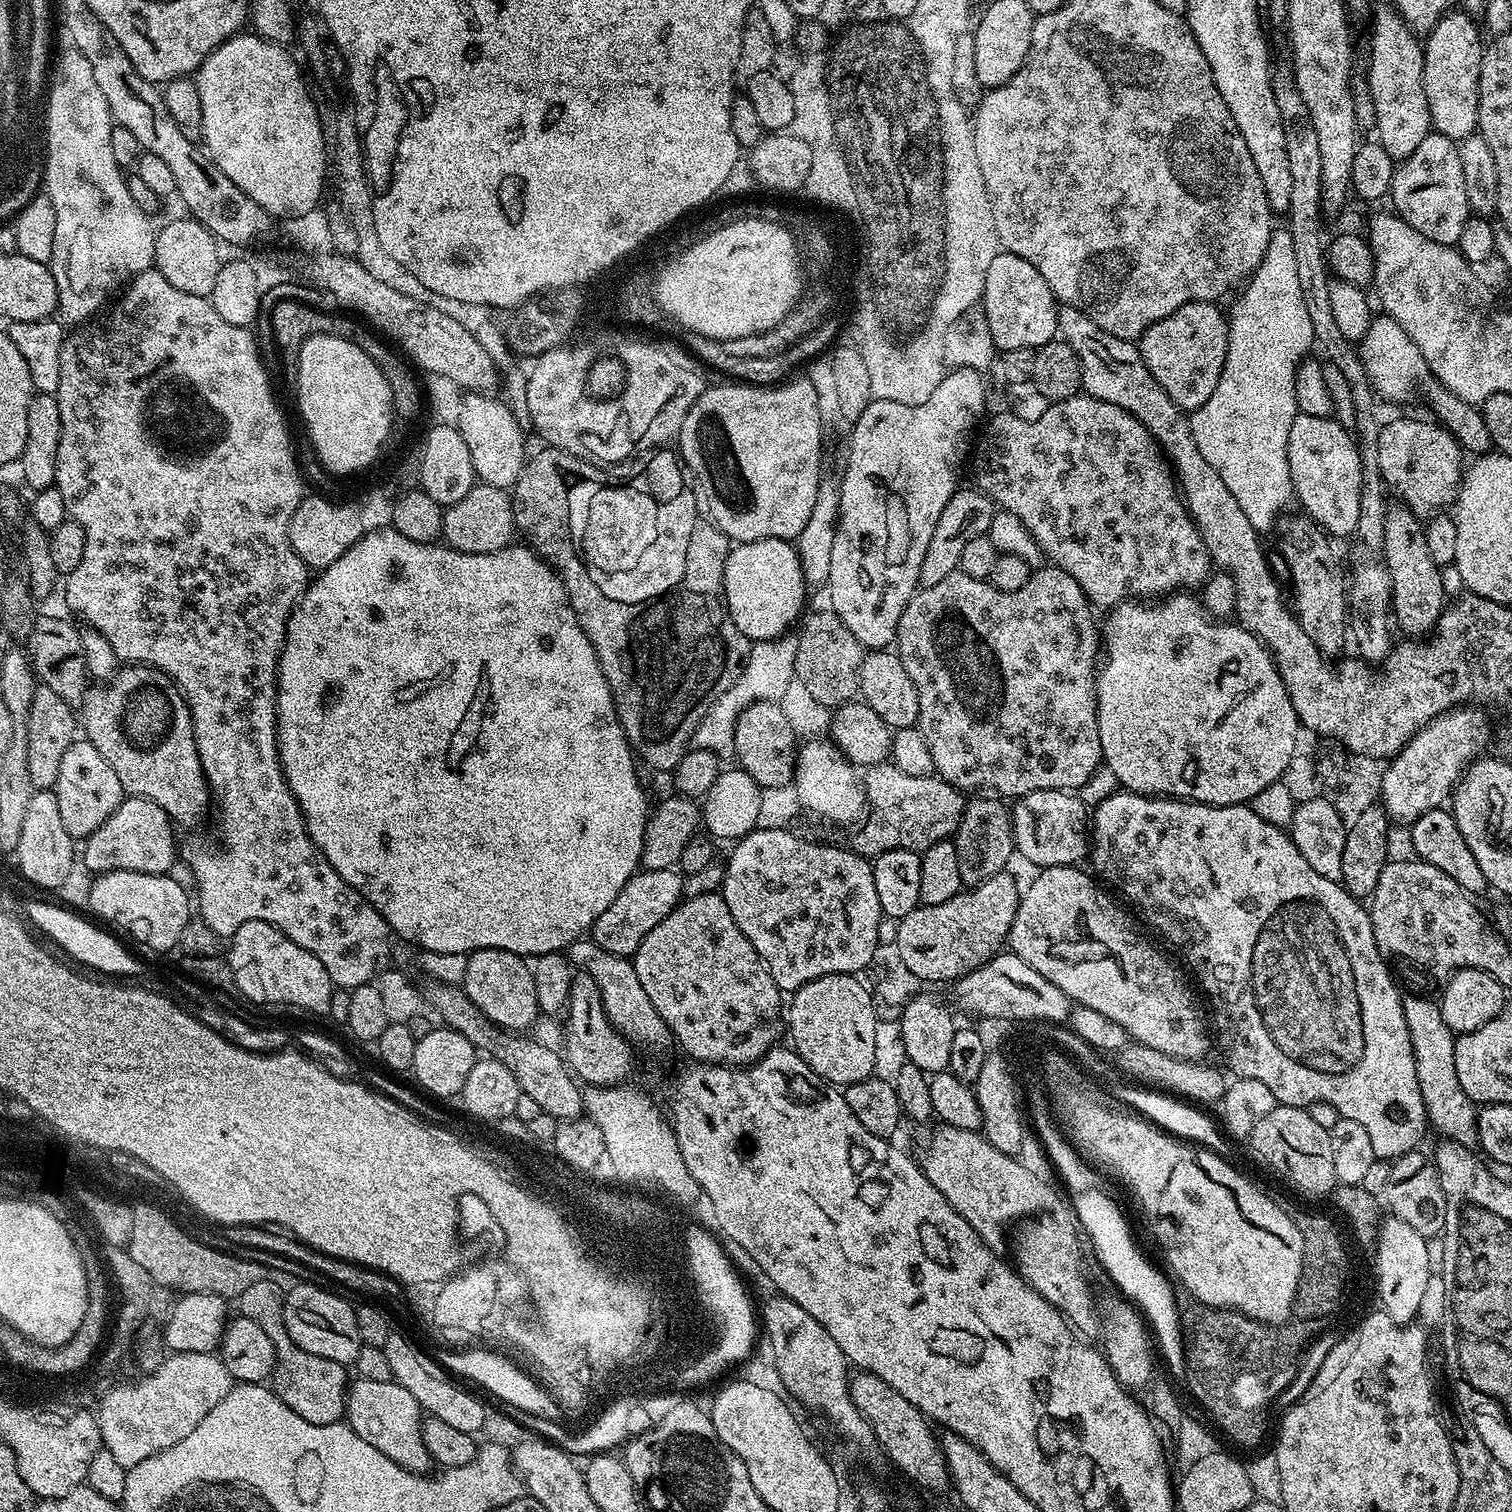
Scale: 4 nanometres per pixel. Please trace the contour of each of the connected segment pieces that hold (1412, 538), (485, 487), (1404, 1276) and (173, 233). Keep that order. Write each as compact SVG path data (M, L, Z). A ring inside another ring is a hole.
M1399 502L1387 505L1384 565L1392 579L1391 615L1395 627L1400 627L1408 638L1427 637L1435 629L1446 607L1444 580L1440 577L1442 568L1434 562L1434 558L1430 558L1424 524Z
M477 482L466 498L444 508L442 540L447 547L456 548L460 552L486 554L509 547L514 540L515 527L511 495L498 486Z
M1389 1215L1381 1223L1380 1237L1376 1239L1374 1292L1380 1295L1379 1307L1399 1324L1413 1323L1428 1296L1428 1279L1432 1276L1428 1244L1425 1236L1396 1216Z
M191 218L172 220L163 229L157 231L154 242L154 267L157 272L177 290L186 290L186 294L198 294L211 297L214 281L218 279L218 270L222 263L221 245L206 226Z

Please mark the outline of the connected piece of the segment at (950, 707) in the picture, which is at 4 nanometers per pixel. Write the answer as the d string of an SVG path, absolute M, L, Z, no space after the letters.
M1055 566L1047 567L1037 567L1029 575L1026 586L1013 592L998 590L987 580L970 578L970 574L959 570L951 572L946 578L942 578L942 582L929 588L921 587L913 594L896 627L894 651L900 657L902 666L906 666L906 674L910 674L914 690L918 690L916 727L919 728L922 738L926 738L930 758L934 758L935 775L947 784L953 784L961 793L1019 798L1034 790L1079 790L1097 768L1101 767L1104 755L1098 734L1096 678L1098 661L1102 656L1102 632L1098 627L1098 620L1096 624L1092 617L1094 609L1084 597L1082 586L1078 586L1078 582L1074 582L1074 578L1066 574L1066 570Z

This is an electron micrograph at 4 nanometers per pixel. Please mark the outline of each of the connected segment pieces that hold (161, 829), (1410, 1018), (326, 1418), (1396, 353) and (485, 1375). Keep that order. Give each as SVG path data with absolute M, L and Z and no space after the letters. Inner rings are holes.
M128 796L98 826L91 832L82 844L82 864L92 871L92 874L113 872L114 870L130 870L142 874L162 876L171 873L172 863L178 860L178 839L174 833L171 818L158 806L158 802L150 802L141 796Z
M1404 996L1406 1026L1410 1030L1410 1042L1418 1070L1418 1088L1422 1090L1422 1102L1426 1106L1431 1131L1441 1132L1446 1140L1472 1146L1477 1143L1477 1105L1469 1100L1462 1082L1458 1082L1458 1069L1454 1066L1454 1046L1456 1036L1446 1026L1439 1003L1423 1000L1420 996Z
M263 1280L251 1285L247 1290L242 1290L242 1294L238 1297L239 1315L250 1318L250 1322L256 1323L274 1346L276 1365L270 1377L270 1387L276 1397L286 1406L290 1406L290 1410L294 1410L298 1418L306 1418L306 1422L314 1426L339 1424L346 1416L350 1387L349 1369L338 1362L312 1356L296 1345L294 1338L290 1338L284 1321L285 1295L285 1289L278 1282Z
M1377 315L1370 330L1366 330L1366 334L1358 342L1358 353L1377 397L1385 396L1396 404L1404 404L1415 396L1421 396L1426 403L1432 404L1431 415L1452 433L1465 453L1483 454L1493 451L1490 430L1486 430L1483 411L1477 405L1467 404L1457 398L1438 380L1428 368L1426 358L1419 352L1418 346L1398 322L1388 315Z
M480 1346L466 1348L462 1351L450 1351L454 1352L439 1353L438 1359L440 1364L453 1375L461 1379L478 1382L490 1390L499 1400L508 1402L520 1410L526 1410L527 1413L538 1414L538 1418L547 1418L554 1421L563 1417L562 1408L555 1402L548 1390L507 1356Z

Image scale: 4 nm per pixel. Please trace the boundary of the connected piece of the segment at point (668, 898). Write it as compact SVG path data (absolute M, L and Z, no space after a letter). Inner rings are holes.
M675 867L662 870L640 870L622 886L618 898L602 910L602 914L590 929L590 939L598 942L602 950L610 950L610 954L635 957L638 946L642 946L642 938L662 922L676 909L684 896L684 876Z

